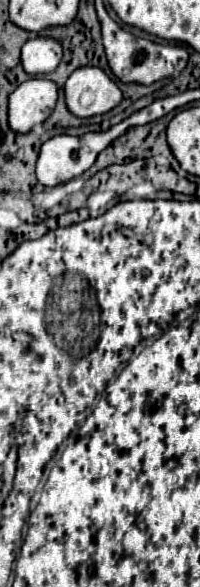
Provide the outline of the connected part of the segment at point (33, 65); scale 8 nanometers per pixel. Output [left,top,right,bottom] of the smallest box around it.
[22,38,62,74]

